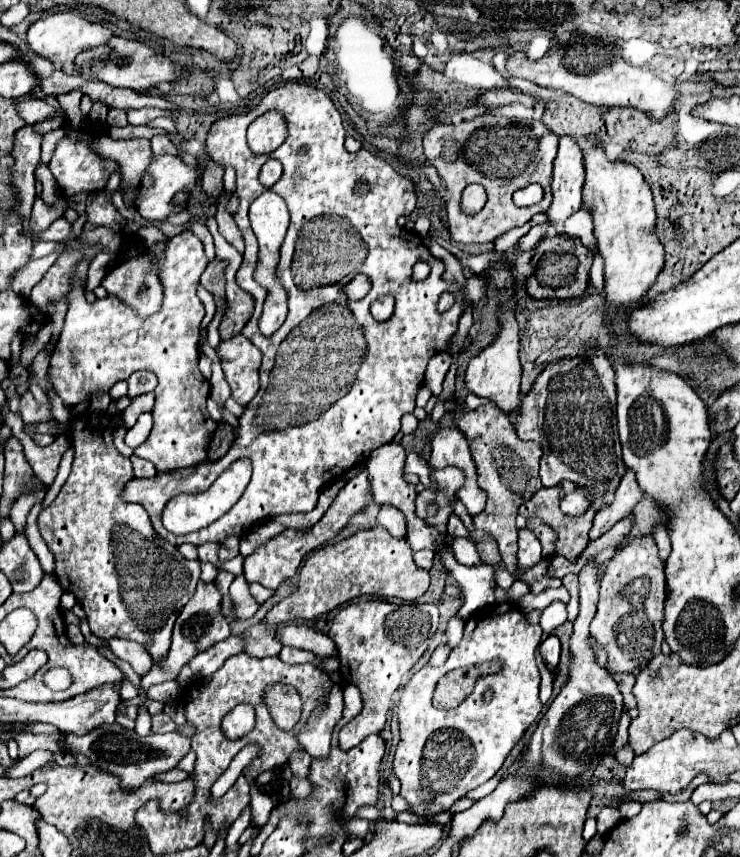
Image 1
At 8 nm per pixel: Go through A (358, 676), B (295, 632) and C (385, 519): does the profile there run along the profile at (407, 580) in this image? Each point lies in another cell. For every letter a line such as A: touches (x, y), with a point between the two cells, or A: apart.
A: touches (354, 598)
B: touches (283, 624)
C: touches (390, 533)

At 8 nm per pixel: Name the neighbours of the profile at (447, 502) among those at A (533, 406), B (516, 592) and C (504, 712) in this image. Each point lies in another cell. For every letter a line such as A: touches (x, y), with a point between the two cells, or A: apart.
A: apart
B: apart
C: apart

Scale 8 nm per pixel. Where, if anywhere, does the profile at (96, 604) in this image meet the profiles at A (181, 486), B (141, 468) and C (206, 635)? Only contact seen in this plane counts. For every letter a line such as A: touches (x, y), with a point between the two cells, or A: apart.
A: touches (147, 513)
B: touches (132, 467)
C: touches (175, 622)

